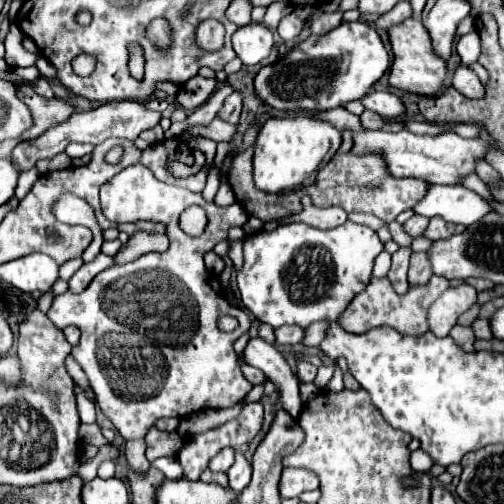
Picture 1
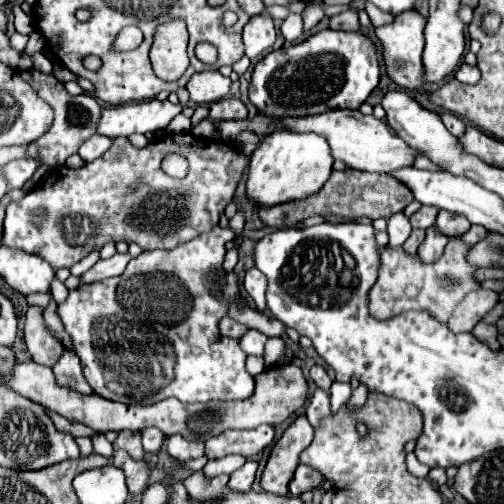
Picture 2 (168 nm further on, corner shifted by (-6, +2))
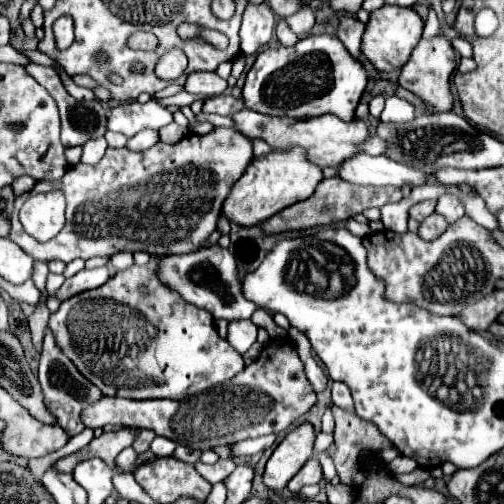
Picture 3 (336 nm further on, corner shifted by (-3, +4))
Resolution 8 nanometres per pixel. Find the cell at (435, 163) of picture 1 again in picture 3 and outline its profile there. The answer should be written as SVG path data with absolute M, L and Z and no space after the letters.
M243 108L241 112L235 112L231 116L235 128L239 132L243 132L243 136L247 136L249 140L265 140L271 148L275 150L283 150L287 152L289 148L301 146L309 158L309 162L317 164L319 168L327 168L327 166L337 166L339 162L343 162L345 158L357 154L357 142L363 142L369 136L369 128L367 124L353 120L353 122L343 122L333 114L323 114L317 118L305 118L305 120L297 120L297 118L275 118L275 116L265 116L259 112L253 112L249 108Z

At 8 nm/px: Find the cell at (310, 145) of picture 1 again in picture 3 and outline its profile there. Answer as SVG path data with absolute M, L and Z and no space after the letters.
M293 148L291 152L273 150L267 156L255 158L247 166L245 174L235 182L227 200L223 202L221 214L237 226L243 226L243 228L257 226L267 218L275 216L277 212L281 212L283 208L309 198L321 180L323 180L321 168L311 164L305 158L305 152L301 148Z

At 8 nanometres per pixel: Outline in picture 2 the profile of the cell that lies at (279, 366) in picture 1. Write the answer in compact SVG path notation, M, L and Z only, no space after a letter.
M248 330L242 338L240 338L240 346L246 354L250 356L262 356L264 354L264 344L266 344L268 336L260 334L258 330Z

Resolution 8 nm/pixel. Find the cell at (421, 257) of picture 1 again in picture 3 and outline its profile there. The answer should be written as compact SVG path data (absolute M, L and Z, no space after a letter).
M431 214L429 218L425 218L421 224L419 224L419 230L417 230L417 234L421 236L421 238L425 238L425 240L433 240L433 238L437 238L443 230L447 228L447 220L441 216L441 214Z

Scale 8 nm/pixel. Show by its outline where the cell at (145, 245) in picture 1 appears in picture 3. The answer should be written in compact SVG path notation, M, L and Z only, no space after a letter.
M109 266L95 268L95 270L81 270L73 278L67 278L63 282L63 286L55 292L55 296L59 300L67 300L75 294L81 294L85 290L91 290L91 288L97 288L97 286L105 284L109 278L111 278L111 268Z

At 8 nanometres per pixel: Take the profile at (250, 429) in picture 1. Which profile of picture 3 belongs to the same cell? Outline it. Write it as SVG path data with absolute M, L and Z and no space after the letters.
M259 436L259 438L251 438L251 440L243 440L243 442L237 442L233 444L233 454L235 456L249 456L249 454L257 454L257 452L263 452L267 448L273 446L277 436Z

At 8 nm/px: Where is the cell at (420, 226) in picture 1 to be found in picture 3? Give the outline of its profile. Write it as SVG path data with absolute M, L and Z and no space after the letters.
M437 200L419 202L419 204L415 204L415 206L409 210L409 216L415 218L417 222L423 222L427 216L431 216L431 214L435 212L435 206L437 206Z

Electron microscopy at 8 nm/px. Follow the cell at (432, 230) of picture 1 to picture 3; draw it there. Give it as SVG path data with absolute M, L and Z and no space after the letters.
M447 192L447 194L443 194L439 198L439 204L437 204L435 212L443 214L447 218L447 222L453 224L455 220L459 220L465 214L465 208L463 208L463 202L457 196L453 196L453 194Z

